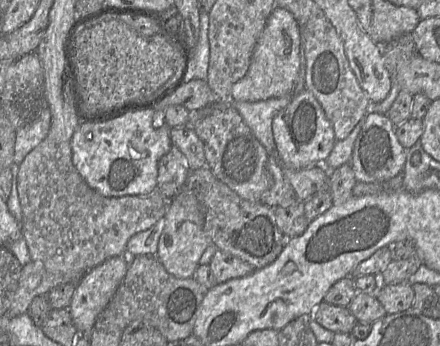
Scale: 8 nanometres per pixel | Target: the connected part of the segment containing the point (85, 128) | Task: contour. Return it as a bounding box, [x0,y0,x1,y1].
[71,110,172,197]

